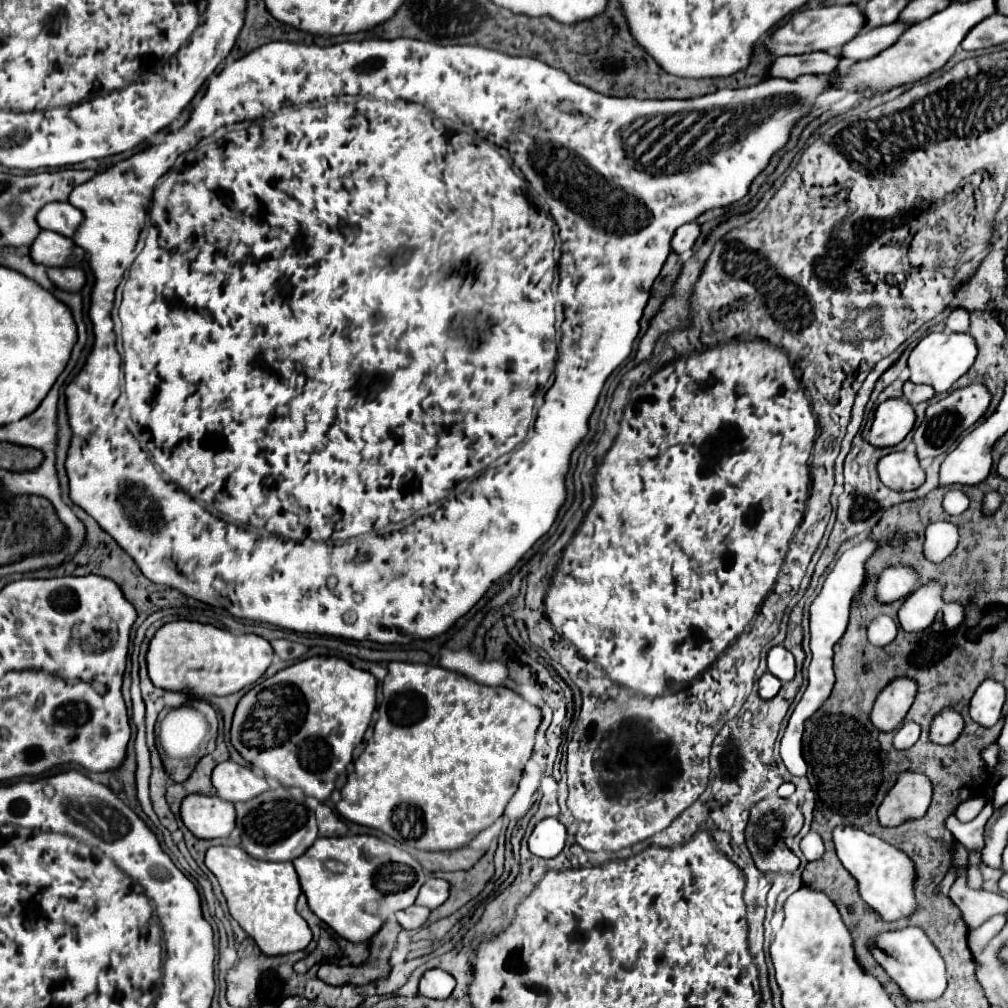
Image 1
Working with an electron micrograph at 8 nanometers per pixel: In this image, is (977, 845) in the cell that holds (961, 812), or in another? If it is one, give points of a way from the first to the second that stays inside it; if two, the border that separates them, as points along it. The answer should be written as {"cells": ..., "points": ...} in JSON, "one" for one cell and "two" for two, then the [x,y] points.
{"cells":"two","points":[[955,815],[960,821],[973,821],[980,814],[980,811],[984,810],[986,800]]}

